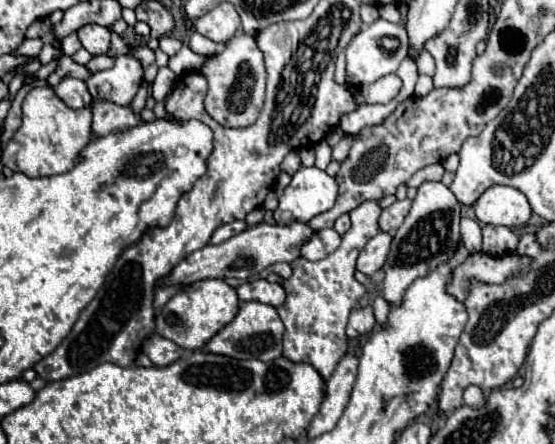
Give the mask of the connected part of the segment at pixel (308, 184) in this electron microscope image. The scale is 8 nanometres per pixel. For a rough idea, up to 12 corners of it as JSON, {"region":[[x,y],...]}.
{"region":[[300,166],[274,210],[276,224],[330,210],[338,184]]}

